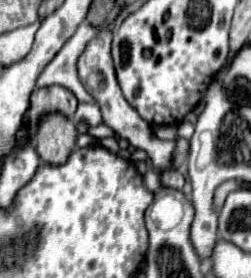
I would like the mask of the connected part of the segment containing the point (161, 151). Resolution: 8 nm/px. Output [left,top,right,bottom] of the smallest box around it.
[78,20,174,170]

